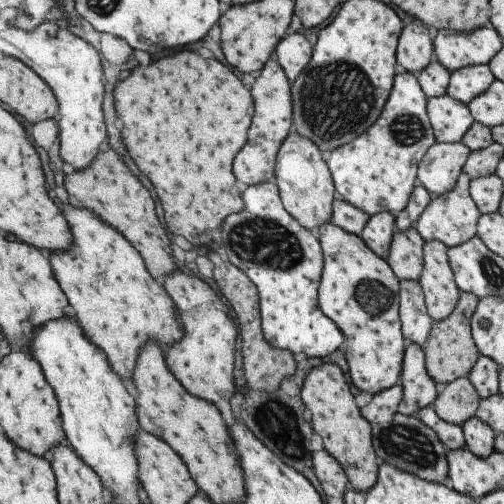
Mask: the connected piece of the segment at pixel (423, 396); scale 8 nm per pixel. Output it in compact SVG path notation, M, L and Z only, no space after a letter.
M408 342L402 361L401 377L403 397L399 410L405 415L418 416L417 412L432 405L440 387L428 374L424 349L418 343Z

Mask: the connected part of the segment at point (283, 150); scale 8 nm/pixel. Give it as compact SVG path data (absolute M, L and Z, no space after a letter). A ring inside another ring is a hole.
M292 131L282 141L275 162L273 181L279 188L283 207L304 228L315 232L321 224L331 220L333 202L337 197L335 184L327 165L326 155L310 138Z

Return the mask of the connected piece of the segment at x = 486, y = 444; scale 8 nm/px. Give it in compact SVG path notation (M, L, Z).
M474 416L463 422L465 447L480 458L486 458L495 450L495 436L497 433L480 418Z

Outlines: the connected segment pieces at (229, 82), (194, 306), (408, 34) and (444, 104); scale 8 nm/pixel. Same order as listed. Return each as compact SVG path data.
M178 50L152 62L148 68L134 68L126 80L113 90L116 116L122 120L122 142L136 166L150 178L166 212L170 232L184 236L191 245L200 247L212 242L210 232L221 226L230 212L242 210L242 198L236 190L232 160L246 144L248 126L254 114L252 94L236 74L216 58L202 58L192 50Z
M176 270L166 277L163 286L174 301L183 324L183 337L164 350L165 362L176 380L196 398L214 404L220 398L231 398L236 392L234 348L238 326L228 314L229 305L204 280Z
M410 22L402 29L396 51L398 68L416 74L435 56L433 40L426 26Z
M448 93L430 97L427 113L435 139L441 143L460 142L475 121L469 106L454 100Z

